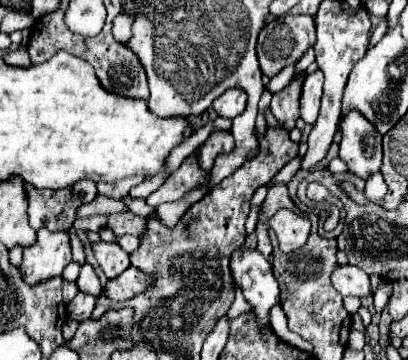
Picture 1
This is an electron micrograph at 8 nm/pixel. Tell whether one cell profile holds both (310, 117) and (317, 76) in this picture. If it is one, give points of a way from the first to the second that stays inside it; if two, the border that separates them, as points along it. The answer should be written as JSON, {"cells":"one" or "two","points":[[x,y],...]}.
{"cells":"one","points":[[309,97]]}

